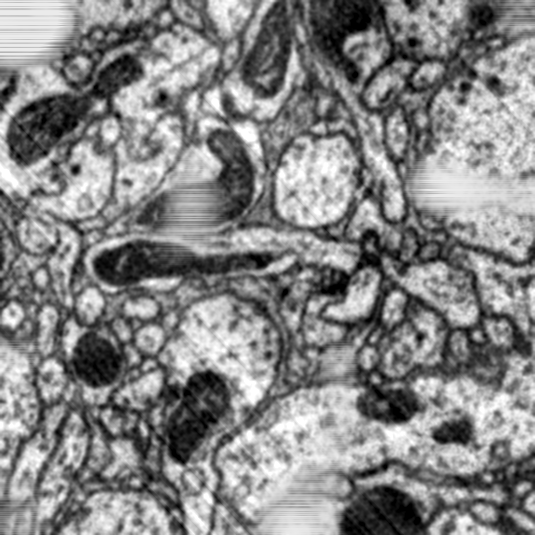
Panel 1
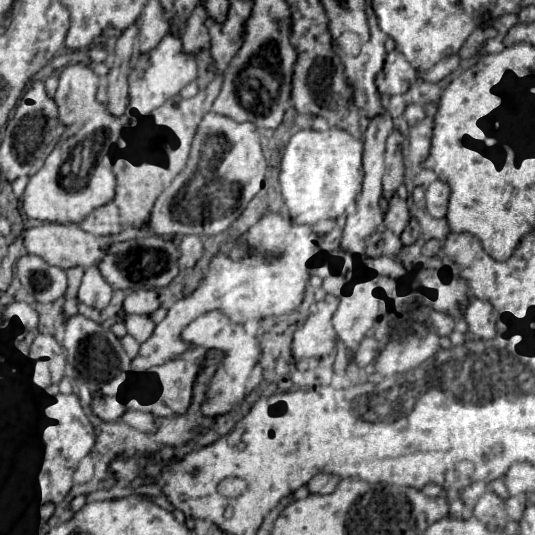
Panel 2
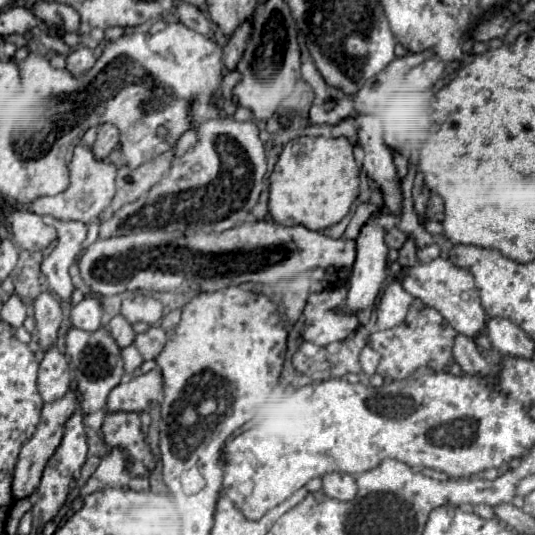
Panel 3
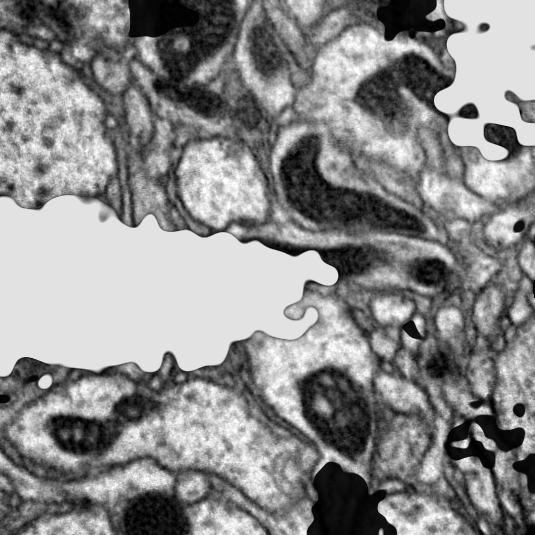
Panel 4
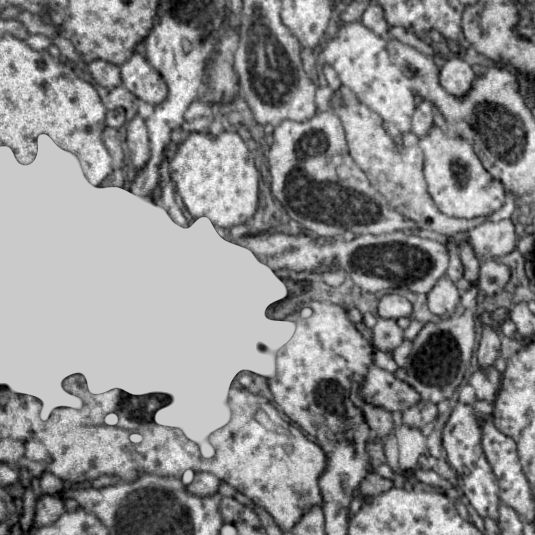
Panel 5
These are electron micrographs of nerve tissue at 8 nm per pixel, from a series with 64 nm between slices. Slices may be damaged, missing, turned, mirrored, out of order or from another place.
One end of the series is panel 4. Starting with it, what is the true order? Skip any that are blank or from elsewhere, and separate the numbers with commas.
4, 3, 1, 5, 2

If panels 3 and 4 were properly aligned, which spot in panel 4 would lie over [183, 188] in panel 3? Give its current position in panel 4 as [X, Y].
[351, 188]

